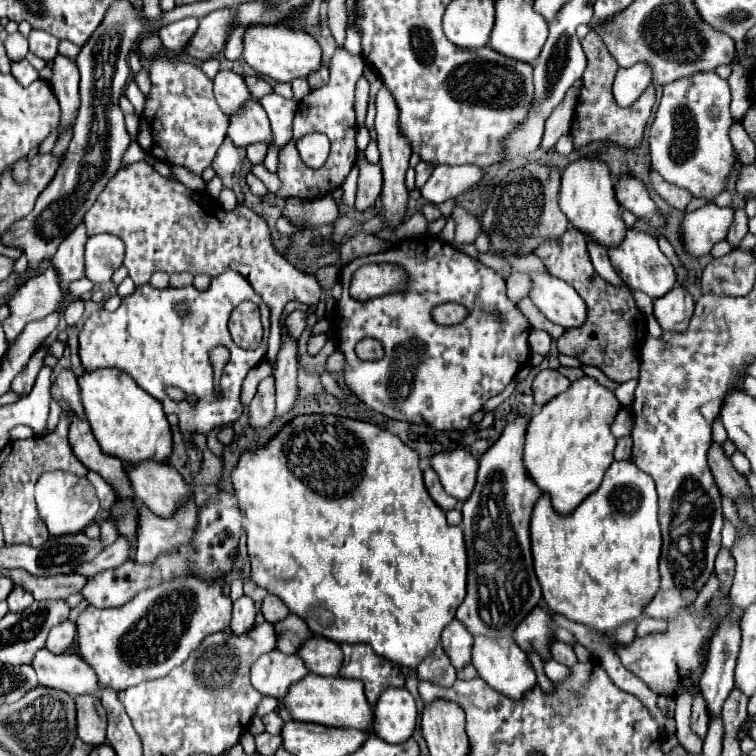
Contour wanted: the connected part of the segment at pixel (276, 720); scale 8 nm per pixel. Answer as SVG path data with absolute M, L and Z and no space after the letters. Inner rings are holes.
M269 713L269 715L265 715L261 721L263 721L267 733L271 733L271 735L281 735L281 723L283 723L283 719L281 719L277 713Z

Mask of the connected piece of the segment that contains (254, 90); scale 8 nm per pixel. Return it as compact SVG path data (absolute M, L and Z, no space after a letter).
M253 75L251 77L245 77L245 83L249 85L249 91L251 91L251 95L255 99L261 99L261 97L273 93L273 87L265 79L261 79L261 77L253 77Z

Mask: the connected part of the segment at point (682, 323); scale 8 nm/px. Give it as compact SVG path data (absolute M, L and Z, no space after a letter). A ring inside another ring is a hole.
M676 285L667 295L655 301L653 315L663 331L681 333L687 331L695 301L686 288Z

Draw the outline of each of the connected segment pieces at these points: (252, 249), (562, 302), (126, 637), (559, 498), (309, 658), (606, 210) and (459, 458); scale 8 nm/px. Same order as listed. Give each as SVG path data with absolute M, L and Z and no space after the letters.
M133 163L129 167L123 167L117 171L117 175L107 183L95 205L87 211L87 235L93 233L111 233L125 241L125 261L123 265L129 269L129 277L135 281L135 285L149 283L149 277L157 271L165 271L169 275L173 273L191 273L201 275L207 273L209 277L217 277L225 271L237 271L241 273L255 289L255 293L263 299L263 303L271 309L271 333L269 333L269 351L267 351L267 363L275 365L275 355L279 351L281 343L281 313L285 303L297 299L309 307L317 307L321 299L321 287L315 279L315 275L301 273L293 263L289 263L283 255L277 253L267 223L253 213L251 209L237 205L235 211L225 211L217 201L213 201L207 193L191 191L179 181L161 177L149 163Z
M533 273L531 279L533 289L529 297L549 321L565 329L581 327L581 323L585 323L587 319L585 301L577 295L577 291L569 283L549 273Z
M191 577L191 579L175 579L165 585L145 589L121 607L99 609L89 605L77 619L77 641L81 657L85 659L85 663L93 667L101 687L123 691L149 679L161 679L161 675L167 675L169 671L179 667L189 657L189 653L201 643L203 637L227 629L229 623L231 623L231 601L221 593L221 583L205 585L203 581Z
M583 377L531 415L525 433L523 463L527 475L537 483L541 493L549 495L559 515L573 513L601 485L605 471L613 463L615 437L611 435L611 423L617 411L617 397L595 379Z
M311 635L309 639L305 639L305 643L301 643L301 651L297 651L297 655L315 675L339 675L343 653L341 647L337 643L329 643L329 639Z
M591 157L579 159L563 171L559 207L573 227L581 229L581 233L589 235L589 239L597 239L597 243L605 245L605 249L619 247L619 241L625 239L625 233L629 229L621 219L621 207L615 199L615 187L609 169Z
M463 449L445 451L431 459L431 467L437 471L443 489L459 503L469 499L477 479L477 461Z

